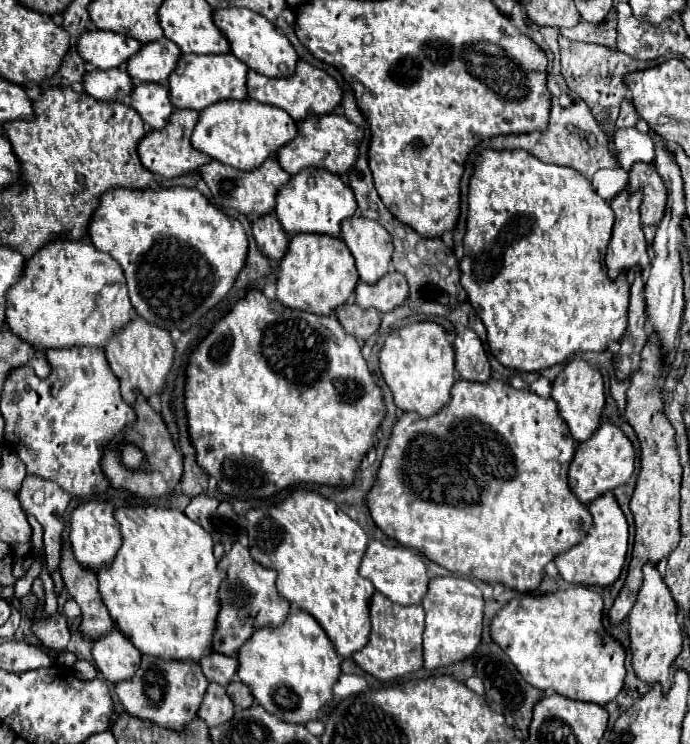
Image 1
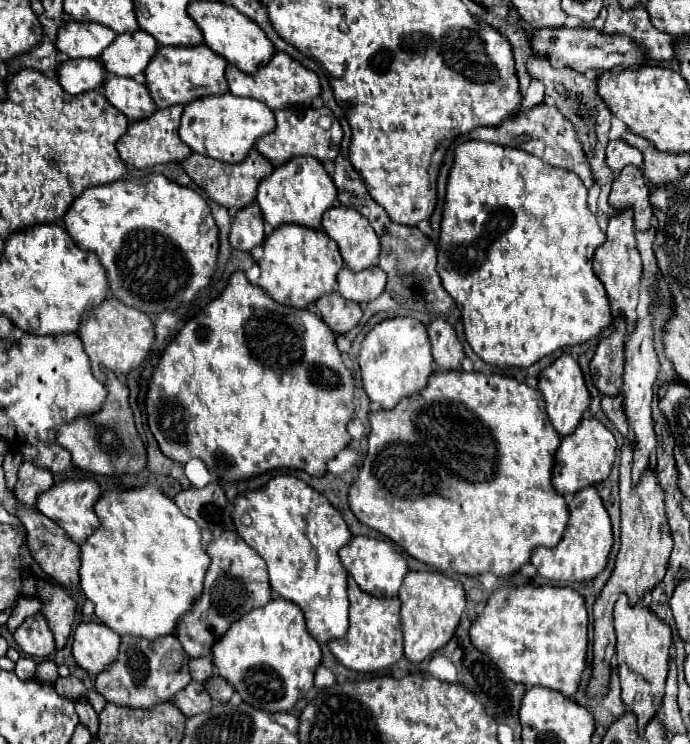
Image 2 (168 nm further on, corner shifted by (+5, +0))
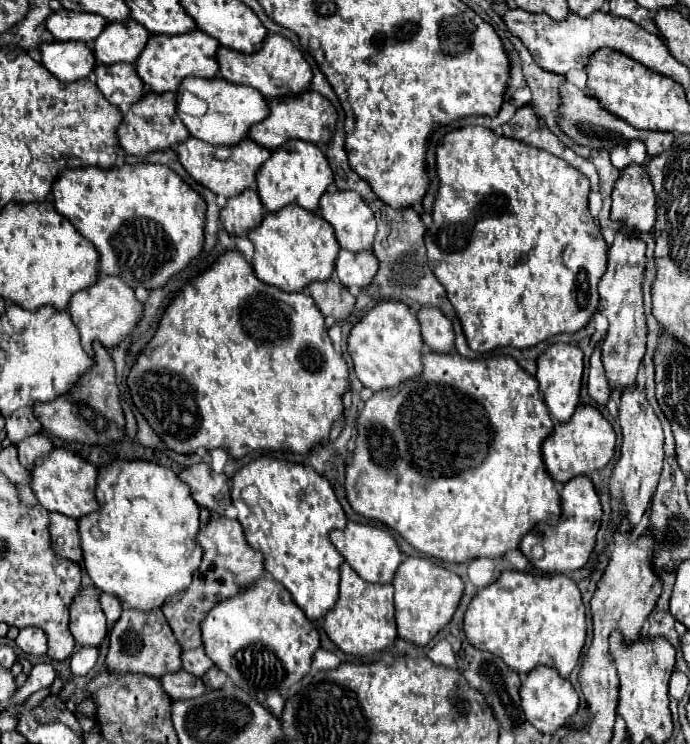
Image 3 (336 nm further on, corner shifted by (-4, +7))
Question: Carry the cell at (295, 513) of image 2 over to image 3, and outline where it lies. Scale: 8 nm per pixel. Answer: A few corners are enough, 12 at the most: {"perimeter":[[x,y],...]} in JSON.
{"perimeter":[[259,457],[231,499],[311,621],[339,599],[347,515],[311,465]]}

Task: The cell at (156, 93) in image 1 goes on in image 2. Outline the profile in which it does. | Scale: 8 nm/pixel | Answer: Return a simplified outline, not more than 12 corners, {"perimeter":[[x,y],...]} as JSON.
{"perimeter":[[108,76],[106,100],[126,118],[154,112],[148,88],[134,78]]}

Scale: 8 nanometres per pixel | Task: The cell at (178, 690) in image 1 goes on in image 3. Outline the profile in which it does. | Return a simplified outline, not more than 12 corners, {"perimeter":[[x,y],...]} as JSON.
{"perimeter":[[123,611],[105,665],[161,679],[181,647],[161,611]]}

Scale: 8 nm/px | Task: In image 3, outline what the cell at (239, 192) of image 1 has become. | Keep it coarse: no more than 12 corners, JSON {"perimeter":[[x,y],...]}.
{"perimeter":[[189,137],[179,161],[195,181],[225,197],[255,189],[271,151],[243,139],[225,161]]}

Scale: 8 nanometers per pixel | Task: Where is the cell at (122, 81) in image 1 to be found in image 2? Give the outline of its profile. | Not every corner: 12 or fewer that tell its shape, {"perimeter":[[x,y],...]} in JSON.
{"perimeter":[[94,58],[56,68],[62,90],[100,90],[104,66]]}

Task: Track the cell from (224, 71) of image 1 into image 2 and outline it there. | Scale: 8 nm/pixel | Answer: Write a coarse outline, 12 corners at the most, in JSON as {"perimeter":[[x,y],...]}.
{"perimeter":[[206,44],[158,46],[144,70],[156,108],[228,92]]}

